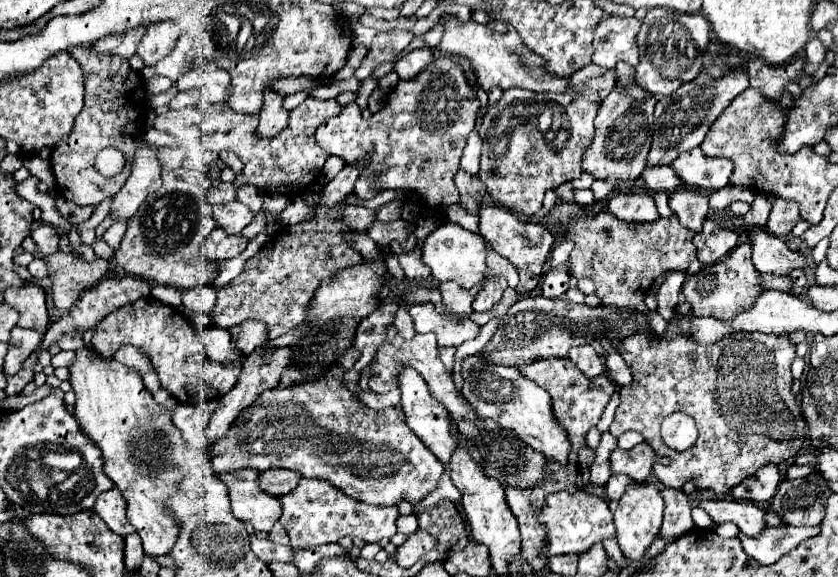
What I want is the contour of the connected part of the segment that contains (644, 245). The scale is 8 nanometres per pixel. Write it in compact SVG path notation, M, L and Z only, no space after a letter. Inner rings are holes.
M599 211L595 215L583 215L575 217L563 233L563 239L575 241L575 247L569 257L569 273L579 277L589 277L595 281L595 295L601 299L601 305L605 307L617 307L621 310L629 310L648 315L651 320L651 327L657 333L665 331L665 320L655 311L647 309L644 303L644 296L649 287L662 273L668 270L686 271L690 263L697 259L697 247L693 244L693 231L683 227L677 219L677 215L671 215L667 219L657 219L653 223L625 223L611 215L611 211Z

